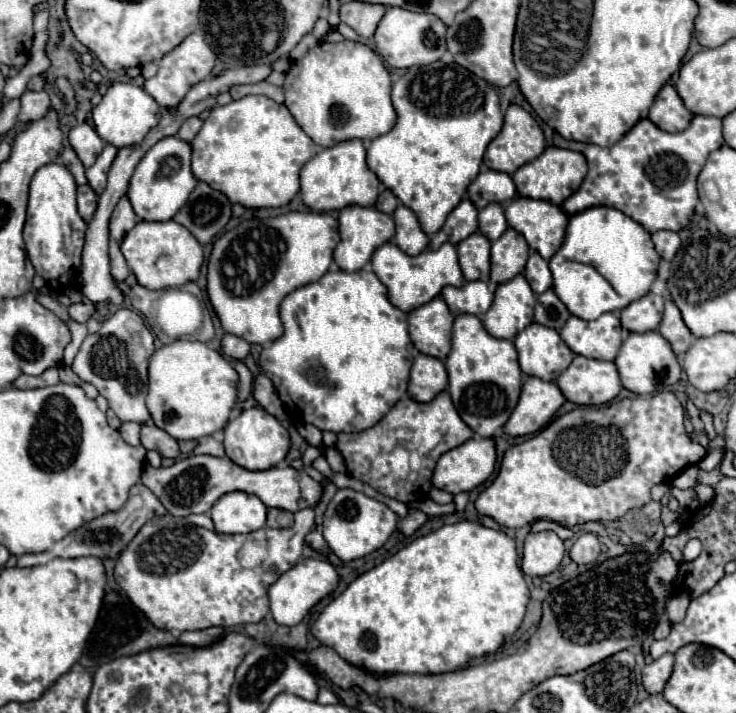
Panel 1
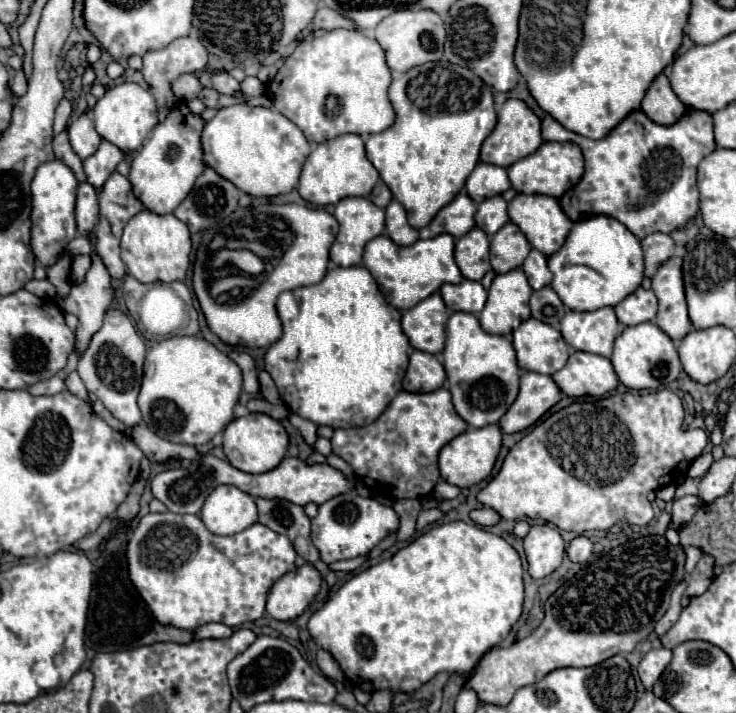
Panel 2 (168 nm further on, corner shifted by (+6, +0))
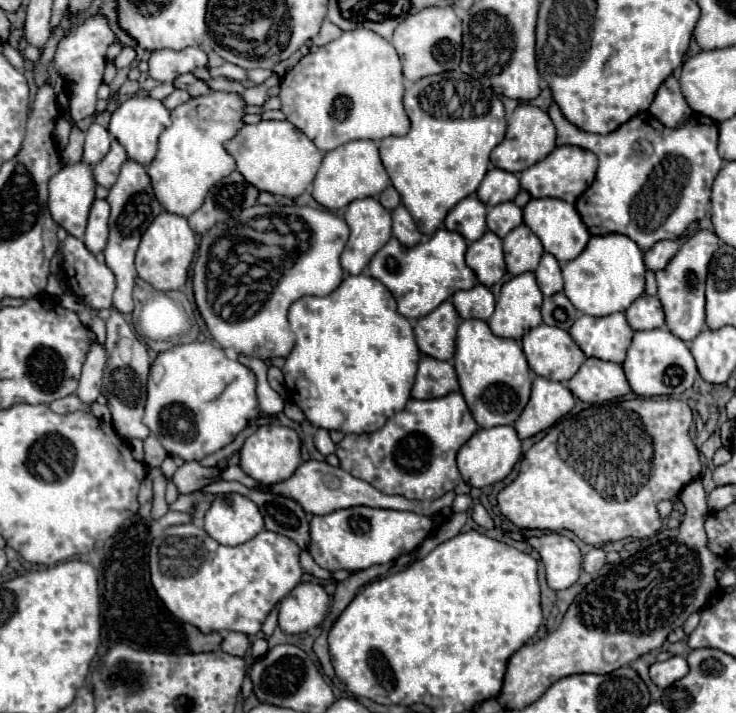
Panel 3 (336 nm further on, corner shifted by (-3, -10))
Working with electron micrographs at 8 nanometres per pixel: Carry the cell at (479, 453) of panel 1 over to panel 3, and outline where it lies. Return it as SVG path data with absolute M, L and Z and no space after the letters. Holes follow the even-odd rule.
M493 426L493 428L479 428L469 442L465 442L457 454L457 466L465 482L473 488L483 488L503 480L517 460L521 458L521 440L513 426Z

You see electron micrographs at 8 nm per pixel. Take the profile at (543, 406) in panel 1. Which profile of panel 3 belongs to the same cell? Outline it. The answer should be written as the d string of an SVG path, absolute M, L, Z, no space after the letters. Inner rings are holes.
M537 376L533 380L531 400L513 426L521 440L531 438L537 432L553 426L573 406L575 406L575 396L567 386Z

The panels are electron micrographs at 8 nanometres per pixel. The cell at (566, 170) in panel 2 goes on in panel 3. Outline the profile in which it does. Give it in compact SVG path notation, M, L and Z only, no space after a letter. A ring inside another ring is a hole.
M557 146L547 158L525 168L519 174L521 188L533 198L561 198L565 202L575 202L593 182L597 170L597 156L579 146Z

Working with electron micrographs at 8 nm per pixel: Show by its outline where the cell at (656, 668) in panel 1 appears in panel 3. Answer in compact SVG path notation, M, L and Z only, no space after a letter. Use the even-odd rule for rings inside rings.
M673 656L673 658L665 660L665 662L655 662L651 666L651 670L649 670L653 682L659 688L671 686L673 682L687 676L687 672L689 672L689 666L687 666L687 660L683 656Z

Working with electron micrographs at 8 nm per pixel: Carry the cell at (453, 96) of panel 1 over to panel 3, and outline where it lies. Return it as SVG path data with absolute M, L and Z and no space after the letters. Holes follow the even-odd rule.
M459 70L427 76L413 82L405 90L403 104L407 116L411 118L411 130L405 136L383 138L379 142L379 154L395 190L401 194L405 208L413 214L417 228L423 234L431 236L443 226L445 214L461 198L475 194L475 190L479 188L489 166L489 154L505 136L505 110L491 88L483 86L481 82L469 78Z

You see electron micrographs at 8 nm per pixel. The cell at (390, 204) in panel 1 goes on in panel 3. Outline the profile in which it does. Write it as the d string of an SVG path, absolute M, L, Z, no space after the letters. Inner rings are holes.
M387 186L387 188L379 194L379 202L381 202L387 210L393 210L393 208L397 208L397 206L401 204L401 196L399 196L399 192L397 192L393 186Z

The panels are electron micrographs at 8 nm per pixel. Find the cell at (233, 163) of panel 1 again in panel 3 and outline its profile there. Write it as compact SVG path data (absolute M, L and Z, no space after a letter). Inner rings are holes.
M263 120L259 124L247 124L233 140L225 144L225 148L235 156L237 170L249 184L257 186L261 192L289 198L297 198L309 188L323 160L323 154L315 148L315 144L287 120Z

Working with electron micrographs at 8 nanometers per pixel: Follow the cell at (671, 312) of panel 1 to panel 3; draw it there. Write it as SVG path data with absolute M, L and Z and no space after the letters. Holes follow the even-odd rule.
M699 230L683 242L679 252L669 260L669 264L655 272L657 276L657 296L661 298L665 310L667 328L681 340L691 342L701 330L705 330L705 280L709 272L709 262L719 248L719 238L713 230Z

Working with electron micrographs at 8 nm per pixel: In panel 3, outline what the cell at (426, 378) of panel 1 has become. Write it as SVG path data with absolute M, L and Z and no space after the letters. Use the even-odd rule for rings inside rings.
M421 356L415 384L417 386L411 390L413 398L441 398L453 390L459 390L453 364L431 356Z

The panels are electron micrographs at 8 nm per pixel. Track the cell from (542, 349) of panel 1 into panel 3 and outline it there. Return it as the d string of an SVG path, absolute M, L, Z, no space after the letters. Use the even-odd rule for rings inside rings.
M545 324L523 336L523 352L537 376L557 382L567 382L585 362L585 354L567 330Z

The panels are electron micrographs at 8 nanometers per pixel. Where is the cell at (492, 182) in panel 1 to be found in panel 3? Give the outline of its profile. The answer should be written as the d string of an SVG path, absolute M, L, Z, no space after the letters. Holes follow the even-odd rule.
M491 168L485 176L485 180L481 182L477 196L481 198L481 202L485 202L485 206L497 206L501 202L509 202L519 194L521 186L519 186L519 178L507 170L501 168Z

